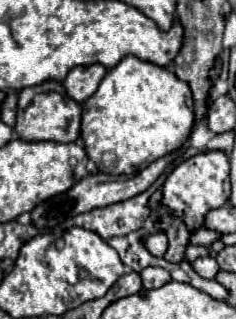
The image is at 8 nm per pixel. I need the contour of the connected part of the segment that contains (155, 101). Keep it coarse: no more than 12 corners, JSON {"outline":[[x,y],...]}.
{"outline":[[127,55],[83,103],[101,171],[129,175],[185,145],[189,85]]}

